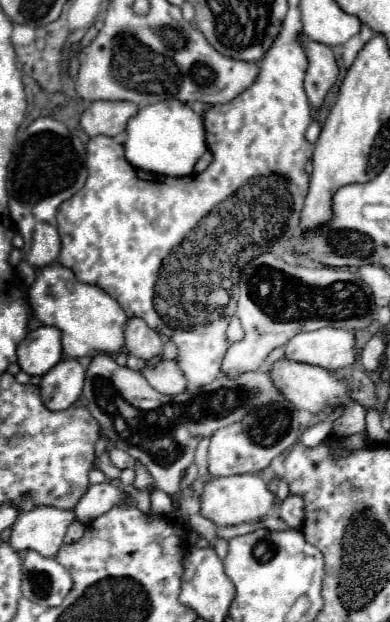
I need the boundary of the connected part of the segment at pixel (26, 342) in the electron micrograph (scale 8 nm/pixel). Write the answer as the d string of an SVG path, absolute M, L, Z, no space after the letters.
M38 327L30 331L16 349L18 365L28 375L44 375L62 359L60 331L56 327Z

